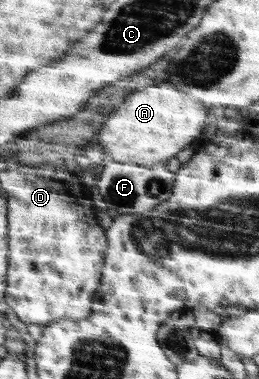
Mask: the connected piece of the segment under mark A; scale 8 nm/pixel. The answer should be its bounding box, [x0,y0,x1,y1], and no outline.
[98,81,207,166]

